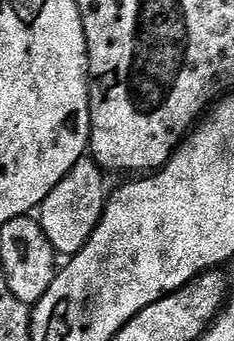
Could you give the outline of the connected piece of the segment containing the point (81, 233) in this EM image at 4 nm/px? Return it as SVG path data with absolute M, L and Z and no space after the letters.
M83 159L76 163L76 167L72 167L72 171L68 171L64 180L48 195L48 199L44 199L40 207L42 230L44 235L48 235L55 253L73 255L89 243L108 200L107 194L102 194L102 177L103 170L99 169L93 159Z

